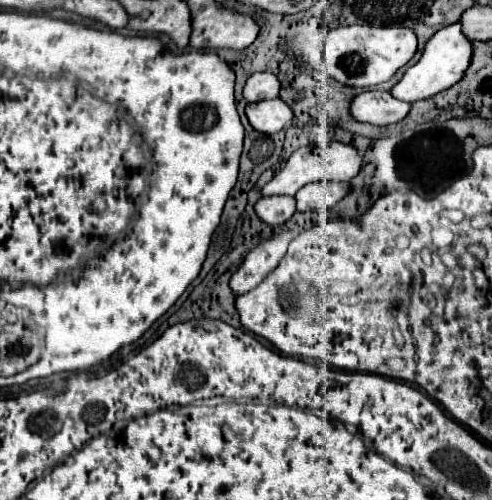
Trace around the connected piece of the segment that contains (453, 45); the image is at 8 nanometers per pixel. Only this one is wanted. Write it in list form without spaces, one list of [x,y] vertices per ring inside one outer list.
[[[454,23],[448,27],[442,27],[428,39],[418,63],[414,67],[406,69],[404,77],[392,87],[390,93],[396,99],[406,101],[406,103],[428,99],[428,97],[456,85],[464,77],[470,61],[472,61],[472,41],[462,33],[462,25]]]

